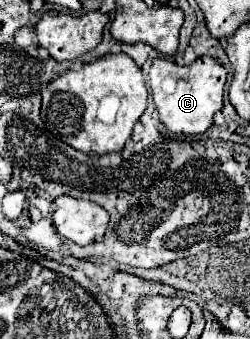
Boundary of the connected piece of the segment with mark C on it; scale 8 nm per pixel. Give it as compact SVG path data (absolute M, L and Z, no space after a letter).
M209 55L199 57L191 65L179 65L173 59L165 59L165 57L153 59L151 71L149 71L149 85L151 85L151 91L153 91L155 109L159 111L161 123L175 135L199 135L199 133L205 133L213 125L213 115L223 107L225 79L227 79L227 69L223 65L219 65Z

